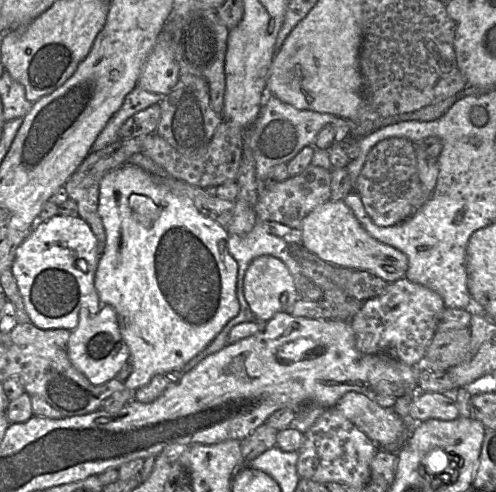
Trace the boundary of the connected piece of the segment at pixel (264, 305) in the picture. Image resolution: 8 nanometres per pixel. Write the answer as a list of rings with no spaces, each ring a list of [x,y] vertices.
[[[269,255],[259,256],[250,263],[244,276],[243,292],[255,319],[261,323],[267,322],[277,313],[290,312],[292,305],[299,299],[287,266],[280,259]]]

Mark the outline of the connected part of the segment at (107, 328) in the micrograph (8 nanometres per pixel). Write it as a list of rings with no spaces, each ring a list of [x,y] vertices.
[[[102,305],[96,315],[79,320],[68,341],[68,356],[72,365],[95,386],[116,377],[130,358],[130,352],[120,334],[117,314],[113,307]]]

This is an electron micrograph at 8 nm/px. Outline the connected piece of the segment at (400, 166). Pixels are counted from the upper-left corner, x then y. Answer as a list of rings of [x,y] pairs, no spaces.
[[[392,137],[378,142],[369,152],[355,183],[365,211],[381,227],[404,222],[429,200],[418,177],[415,144],[407,138]]]

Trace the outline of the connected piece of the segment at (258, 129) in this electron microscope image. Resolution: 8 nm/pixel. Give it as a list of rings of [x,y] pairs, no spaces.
[[[270,95],[260,114],[250,128],[250,147],[255,161],[255,175],[261,187],[272,167],[288,163],[304,147],[313,146],[319,131],[327,124],[333,124],[335,115],[311,110],[299,110]]]

